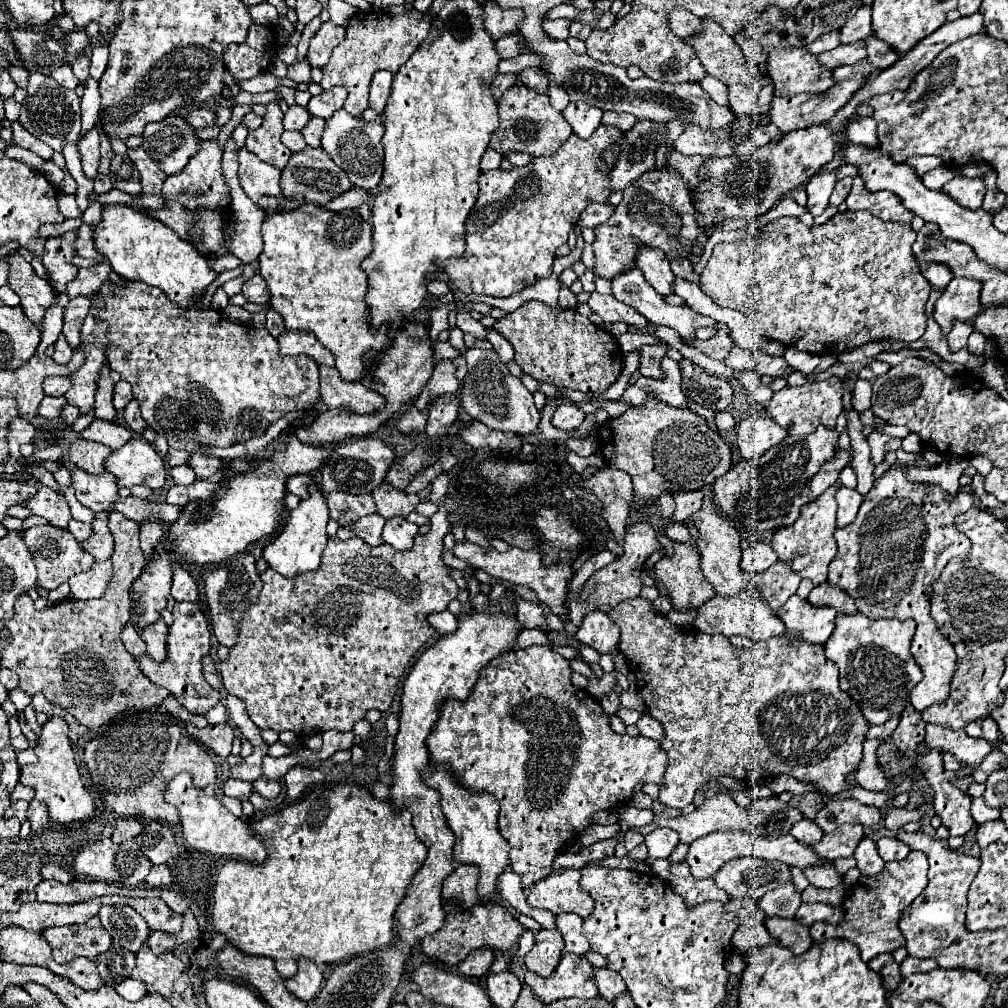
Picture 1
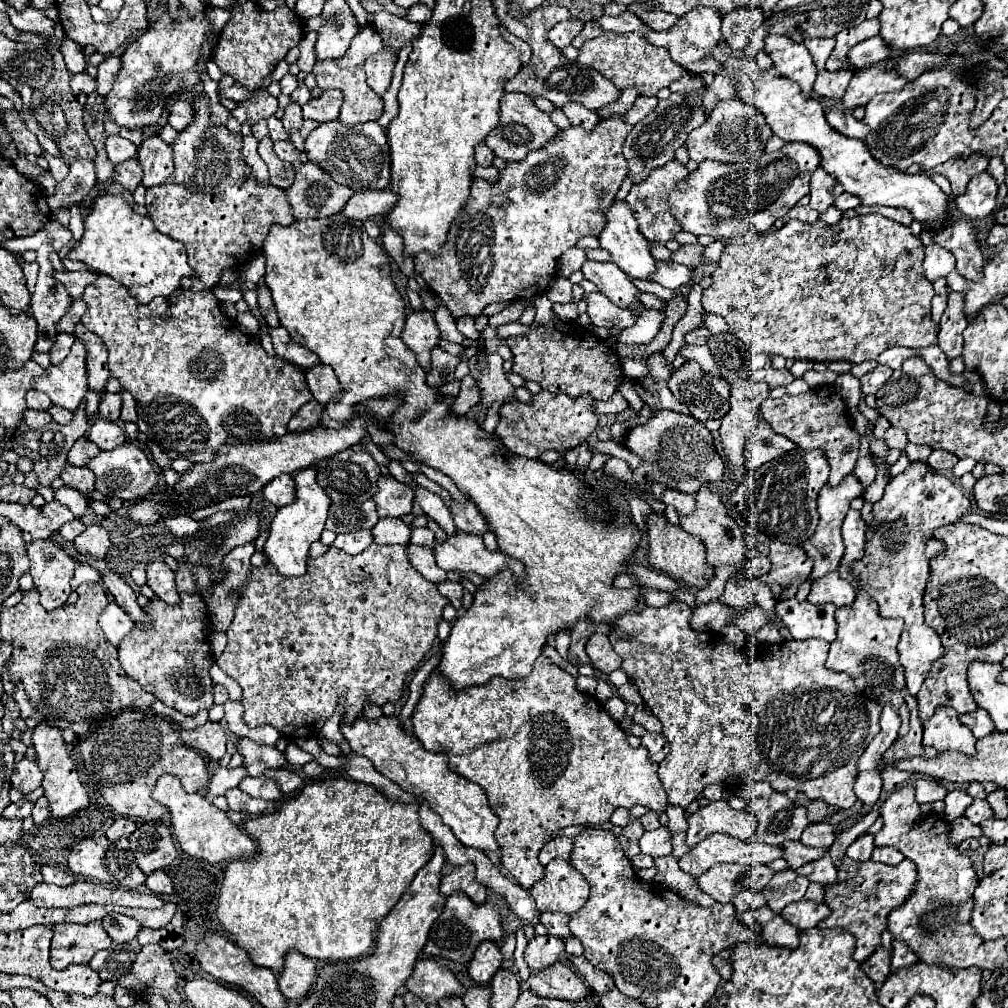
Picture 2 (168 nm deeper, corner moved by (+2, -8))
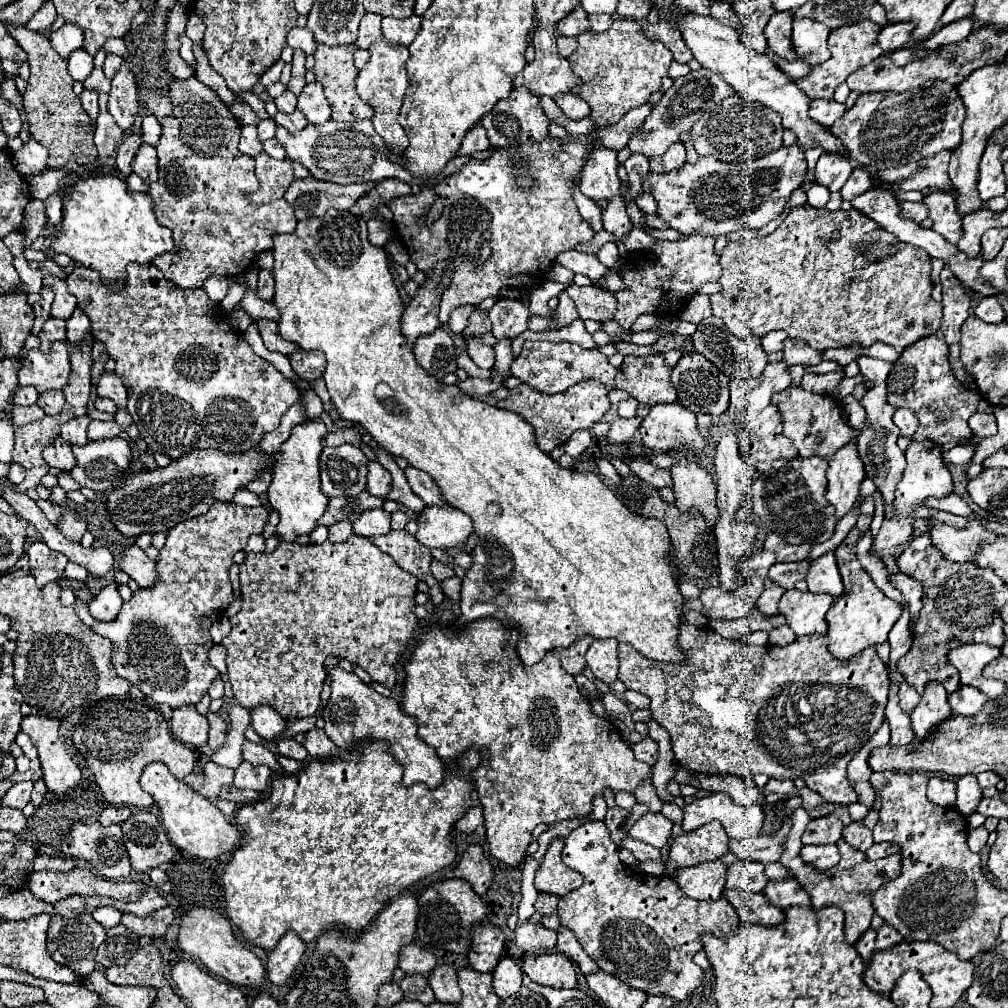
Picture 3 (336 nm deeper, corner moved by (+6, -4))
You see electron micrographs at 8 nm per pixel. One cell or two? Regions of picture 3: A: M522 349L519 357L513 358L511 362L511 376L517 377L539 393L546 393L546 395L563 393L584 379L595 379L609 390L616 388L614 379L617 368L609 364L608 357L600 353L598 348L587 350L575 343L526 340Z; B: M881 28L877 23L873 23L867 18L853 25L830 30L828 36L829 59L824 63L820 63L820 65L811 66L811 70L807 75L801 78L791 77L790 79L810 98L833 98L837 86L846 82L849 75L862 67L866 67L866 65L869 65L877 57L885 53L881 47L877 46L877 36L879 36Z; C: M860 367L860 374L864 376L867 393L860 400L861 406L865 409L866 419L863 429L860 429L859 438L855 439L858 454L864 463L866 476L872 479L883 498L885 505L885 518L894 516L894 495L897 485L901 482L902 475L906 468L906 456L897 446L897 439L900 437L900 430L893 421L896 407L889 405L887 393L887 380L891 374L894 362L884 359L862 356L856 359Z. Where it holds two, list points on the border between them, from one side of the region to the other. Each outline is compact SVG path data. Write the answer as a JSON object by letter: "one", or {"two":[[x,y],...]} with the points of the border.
{"A":"one","B":"one","C":"one"}

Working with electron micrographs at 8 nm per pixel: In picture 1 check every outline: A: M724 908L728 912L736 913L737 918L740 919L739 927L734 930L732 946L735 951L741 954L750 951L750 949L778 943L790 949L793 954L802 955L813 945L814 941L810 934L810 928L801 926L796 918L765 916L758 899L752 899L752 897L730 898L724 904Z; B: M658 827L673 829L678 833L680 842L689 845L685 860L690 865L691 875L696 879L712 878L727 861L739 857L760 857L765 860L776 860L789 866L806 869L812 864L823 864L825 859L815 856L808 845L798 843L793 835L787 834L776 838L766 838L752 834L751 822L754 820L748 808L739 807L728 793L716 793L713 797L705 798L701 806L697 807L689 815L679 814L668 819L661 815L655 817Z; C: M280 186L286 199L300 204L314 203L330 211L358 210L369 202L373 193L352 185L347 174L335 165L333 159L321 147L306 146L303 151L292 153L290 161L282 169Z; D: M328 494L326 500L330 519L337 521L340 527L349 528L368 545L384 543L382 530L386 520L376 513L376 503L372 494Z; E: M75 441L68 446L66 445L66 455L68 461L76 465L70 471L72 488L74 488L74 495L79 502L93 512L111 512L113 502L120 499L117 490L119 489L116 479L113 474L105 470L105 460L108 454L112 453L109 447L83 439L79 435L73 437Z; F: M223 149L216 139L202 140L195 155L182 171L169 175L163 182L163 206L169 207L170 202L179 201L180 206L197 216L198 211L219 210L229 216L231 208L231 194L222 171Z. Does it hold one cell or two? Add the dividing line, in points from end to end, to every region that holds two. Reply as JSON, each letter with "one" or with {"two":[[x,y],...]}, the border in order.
{"A":{"two":[[766,916],[763,919],[764,926],[777,942]]},"B":{"two":[[746,830],[714,831],[705,836],[700,836],[688,844]]},"C":{"two":[[354,186],[339,194],[323,207]]},"D":{"two":[[375,512],[362,516],[347,527]]},"E":{"two":[[77,467],[93,474],[104,470]]},"F":"one"}

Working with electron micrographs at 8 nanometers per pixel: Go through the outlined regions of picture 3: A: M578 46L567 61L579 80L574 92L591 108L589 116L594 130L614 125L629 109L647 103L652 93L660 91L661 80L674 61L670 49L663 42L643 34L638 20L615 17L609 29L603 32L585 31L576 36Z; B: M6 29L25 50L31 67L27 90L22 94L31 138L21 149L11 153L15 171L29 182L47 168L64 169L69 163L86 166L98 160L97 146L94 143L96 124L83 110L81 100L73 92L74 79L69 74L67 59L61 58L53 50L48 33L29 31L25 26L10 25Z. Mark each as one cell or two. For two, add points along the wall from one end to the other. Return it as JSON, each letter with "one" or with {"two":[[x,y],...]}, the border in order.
{"A":"one","B":{"two":[[31,138],[40,142],[47,149],[48,167]]}}

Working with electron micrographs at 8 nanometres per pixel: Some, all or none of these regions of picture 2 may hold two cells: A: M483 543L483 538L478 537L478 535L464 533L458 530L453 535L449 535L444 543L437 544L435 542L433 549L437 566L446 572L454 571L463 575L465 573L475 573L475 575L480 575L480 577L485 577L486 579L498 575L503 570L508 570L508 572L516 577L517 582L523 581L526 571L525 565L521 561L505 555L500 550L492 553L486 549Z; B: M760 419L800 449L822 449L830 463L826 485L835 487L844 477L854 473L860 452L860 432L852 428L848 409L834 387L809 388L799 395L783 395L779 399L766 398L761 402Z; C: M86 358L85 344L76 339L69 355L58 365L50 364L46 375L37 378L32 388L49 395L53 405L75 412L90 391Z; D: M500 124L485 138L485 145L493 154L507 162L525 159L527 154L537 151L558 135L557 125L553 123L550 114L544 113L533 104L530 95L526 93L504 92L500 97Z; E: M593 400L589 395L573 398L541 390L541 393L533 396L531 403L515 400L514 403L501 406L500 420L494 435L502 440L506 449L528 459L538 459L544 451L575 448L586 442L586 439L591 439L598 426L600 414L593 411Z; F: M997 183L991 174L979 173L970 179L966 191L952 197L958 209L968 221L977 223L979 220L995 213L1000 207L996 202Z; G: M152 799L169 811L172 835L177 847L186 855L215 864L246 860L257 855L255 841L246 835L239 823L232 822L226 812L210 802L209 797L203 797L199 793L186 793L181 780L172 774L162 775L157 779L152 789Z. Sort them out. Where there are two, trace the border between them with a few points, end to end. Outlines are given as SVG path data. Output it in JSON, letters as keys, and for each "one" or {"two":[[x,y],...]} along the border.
{"A":"one","B":"one","C":"one","D":"one","E":"one","F":"one","G":"one"}

